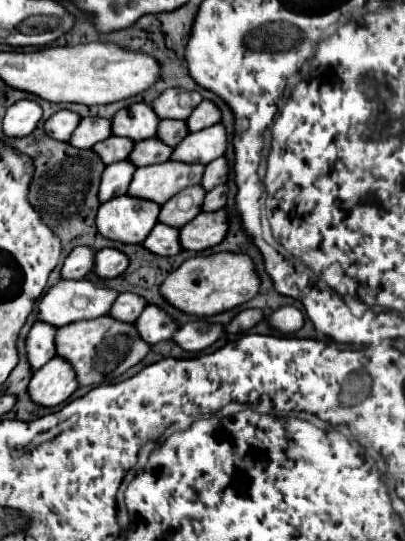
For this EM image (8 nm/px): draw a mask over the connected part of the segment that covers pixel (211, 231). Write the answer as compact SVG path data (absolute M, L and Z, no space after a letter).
M225 211L215 213L199 213L193 221L189 221L179 231L179 245L185 251L205 251L223 241L227 233Z

